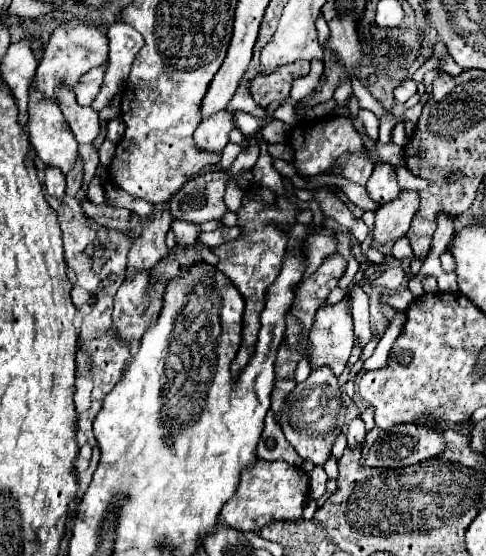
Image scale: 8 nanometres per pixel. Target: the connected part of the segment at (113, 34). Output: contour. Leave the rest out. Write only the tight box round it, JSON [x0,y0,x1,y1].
[92,19,144,111]

